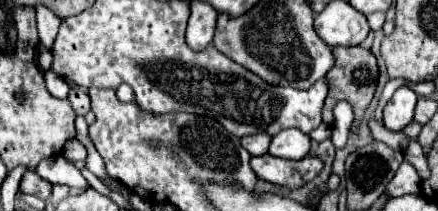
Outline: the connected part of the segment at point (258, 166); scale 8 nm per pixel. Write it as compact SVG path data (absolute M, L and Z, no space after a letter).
M262 154L254 156L250 160L250 166L260 180L284 186L288 190L298 190L318 176L318 172L322 170L322 160L314 156L306 156L302 160L284 160L274 158L272 154Z

